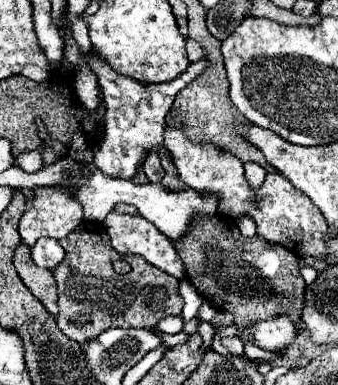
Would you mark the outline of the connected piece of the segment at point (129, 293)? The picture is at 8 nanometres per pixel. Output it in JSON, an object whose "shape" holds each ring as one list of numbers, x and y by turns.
{"shape":[[87,221,59,243,65,249,65,259,53,271,59,287,57,327,79,345,111,327,155,329,163,317,181,315,183,297,179,297,179,281,169,273,147,263,141,255,125,257,131,265,129,273,119,275,113,271,111,263,121,259,121,253,111,247,101,223]]}

